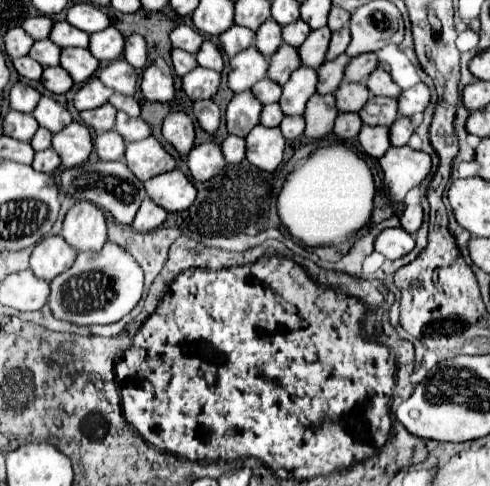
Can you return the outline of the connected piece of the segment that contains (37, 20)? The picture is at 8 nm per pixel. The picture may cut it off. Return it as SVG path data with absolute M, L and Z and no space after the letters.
M35 16L35 18L27 18L21 28L37 42L37 40L45 40L49 36L49 30L53 26L53 20L51 18L41 18L41 16Z

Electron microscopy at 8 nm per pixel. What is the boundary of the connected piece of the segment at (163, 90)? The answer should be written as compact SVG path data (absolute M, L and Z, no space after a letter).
M157 58L141 76L141 92L149 102L169 102L175 98L173 74L163 58Z

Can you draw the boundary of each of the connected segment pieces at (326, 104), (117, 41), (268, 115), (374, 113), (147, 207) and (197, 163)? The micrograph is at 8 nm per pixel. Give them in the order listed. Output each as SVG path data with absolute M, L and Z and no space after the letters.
M313 94L305 108L305 136L307 138L323 138L333 130L333 122L337 118L337 106L333 94Z
M109 26L97 34L91 34L91 38L89 38L89 50L99 62L117 60L123 54L123 46L125 46L125 40L123 40L121 32L113 26Z
M277 104L263 106L263 110L261 110L261 126L275 128L275 126L281 124L281 120L283 120L283 114L281 114L281 108Z
M371 96L359 112L363 124L367 126L391 126L397 114L397 100L385 96Z
M145 198L135 220L133 220L133 224L131 224L131 228L135 232L149 232L149 230L159 228L165 222L165 218L167 218L165 210L157 208L155 202L149 202L149 198Z
M213 142L195 146L187 156L189 174L197 182L207 182L213 176L217 176L225 168L225 158L221 154L221 148Z

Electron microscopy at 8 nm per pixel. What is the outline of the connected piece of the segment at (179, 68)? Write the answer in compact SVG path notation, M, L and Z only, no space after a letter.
M173 50L171 52L171 60L173 60L173 70L175 70L177 76L185 76L193 68L197 68L195 56L193 54L185 54L183 50Z

